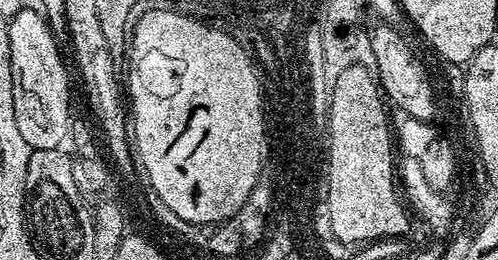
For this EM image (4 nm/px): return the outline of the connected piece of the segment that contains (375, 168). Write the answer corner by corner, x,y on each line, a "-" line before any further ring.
349,66
331,82
328,117
328,176
331,228
337,242
368,244
378,239
395,238
409,233
409,218
397,199
399,186
395,181
395,142
389,139
389,118
385,115
386,99
367,66

